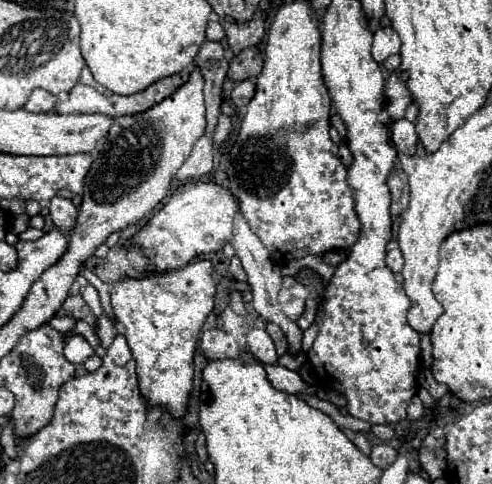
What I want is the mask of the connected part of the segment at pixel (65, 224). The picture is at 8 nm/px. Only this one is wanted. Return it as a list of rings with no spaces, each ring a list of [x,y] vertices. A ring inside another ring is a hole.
[[[55,197],[49,203],[49,215],[57,227],[61,227],[63,231],[71,231],[77,221],[77,207],[69,199]]]

